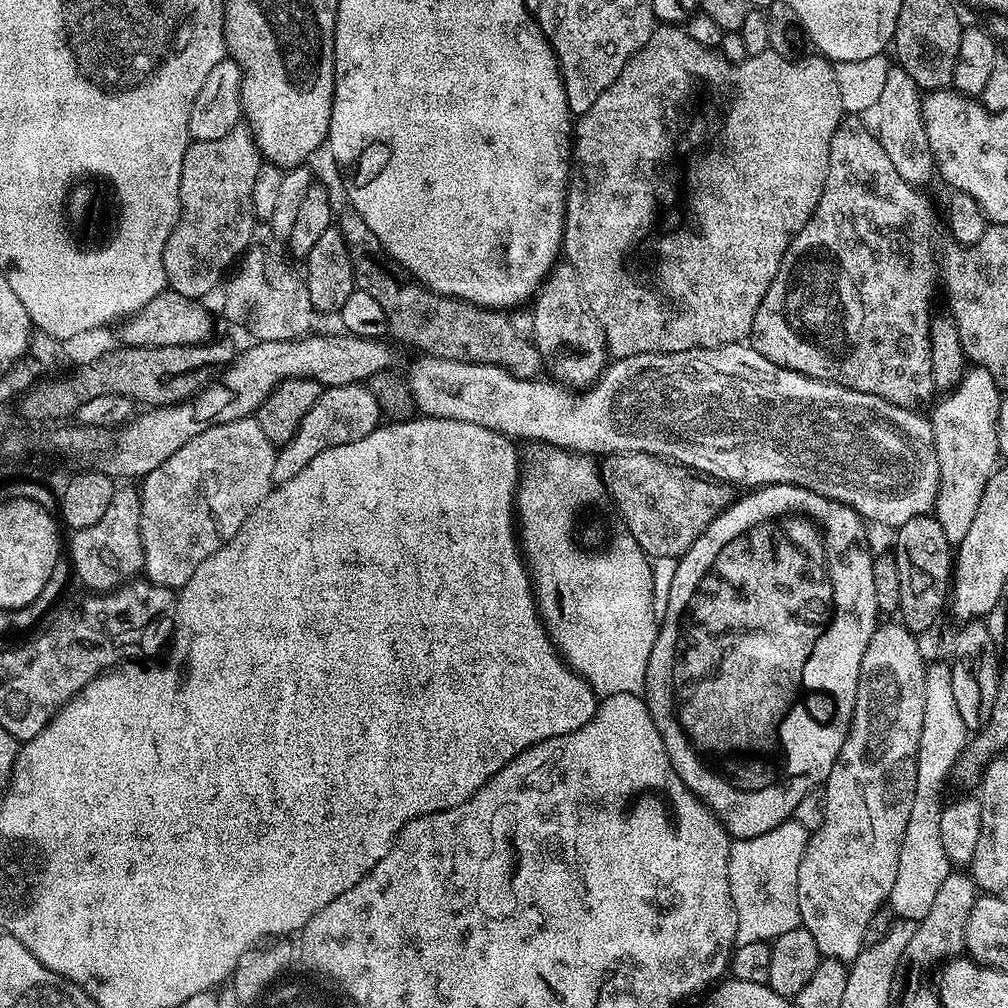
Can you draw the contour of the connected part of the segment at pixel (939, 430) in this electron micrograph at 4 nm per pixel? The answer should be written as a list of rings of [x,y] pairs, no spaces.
[[[972,366],[965,371],[959,386],[947,393],[947,395],[941,399],[944,401],[933,410],[932,416],[930,415],[932,437],[934,438],[934,450],[936,451],[936,457],[938,458],[938,474],[940,475],[940,485],[938,486],[938,494],[936,495],[934,515],[936,521],[942,526],[942,534],[946,534],[948,543],[952,546],[959,546],[962,542],[962,538],[966,538],[966,533],[970,531],[970,526],[974,523],[974,514],[978,514],[978,502],[982,502],[982,494],[986,490],[986,486],[990,482],[993,472],[995,472],[998,467],[998,461],[996,461],[996,459],[1001,459],[1002,456],[1000,443],[998,442],[998,430],[996,429],[1000,425],[1000,401],[1002,399],[1002,393],[1000,392],[1002,392],[1001,385],[997,384],[994,377],[990,374],[990,370],[986,370],[979,366]]]

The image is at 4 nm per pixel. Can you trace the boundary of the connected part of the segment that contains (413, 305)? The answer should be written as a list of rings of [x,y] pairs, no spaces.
[[[345,210],[341,216],[339,213],[338,227],[344,253],[352,267],[355,287],[366,290],[366,294],[370,294],[370,298],[375,298],[378,306],[382,306],[391,339],[401,340],[426,356],[498,366],[523,380],[534,380],[541,375],[542,361],[535,343],[527,335],[520,336],[519,330],[504,317],[507,315],[503,311],[479,308],[477,304],[467,304],[465,300],[429,292],[389,256],[378,242],[374,230],[362,222],[358,213],[351,210]]]

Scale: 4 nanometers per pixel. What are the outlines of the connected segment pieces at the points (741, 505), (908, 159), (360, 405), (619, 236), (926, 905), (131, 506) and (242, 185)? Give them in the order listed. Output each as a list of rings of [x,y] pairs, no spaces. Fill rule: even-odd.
[[[765,484],[749,492],[752,492],[749,496],[744,496],[741,500],[739,497],[721,516],[714,518],[714,522],[710,522],[710,526],[695,540],[690,546],[690,550],[686,550],[683,556],[675,561],[674,567],[676,569],[673,570],[672,581],[668,584],[668,605],[665,608],[663,605],[662,608],[662,619],[658,624],[654,650],[650,652],[650,662],[646,666],[646,682],[642,693],[650,714],[654,718],[654,726],[658,726],[658,730],[662,734],[666,754],[670,758],[678,778],[682,778],[686,787],[716,815],[716,819],[723,824],[724,831],[728,833],[729,837],[737,840],[758,838],[758,834],[766,834],[766,830],[774,830],[774,826],[778,826],[783,820],[793,819],[798,802],[802,802],[802,798],[806,798],[808,792],[819,789],[828,779],[830,770],[848,737],[848,727],[852,721],[852,707],[856,701],[856,691],[858,690],[858,674],[862,664],[862,654],[866,652],[866,646],[870,644],[870,638],[876,633],[878,627],[878,619],[876,620],[878,609],[874,598],[874,570],[872,569],[874,556],[873,553],[868,553],[868,548],[864,545],[863,526],[865,527],[865,525],[862,523],[862,517],[850,506],[820,496],[808,488],[800,488],[797,484]]]
[[[892,66],[886,74],[886,83],[883,85],[882,94],[878,97],[875,107],[876,124],[874,131],[880,137],[882,150],[890,157],[894,170],[913,186],[924,186],[934,180],[936,163],[930,150],[930,138],[926,138],[924,119],[922,118],[922,91],[906,70],[899,66]]]
[[[364,384],[324,388],[318,402],[314,402],[306,418],[302,418],[294,438],[290,438],[290,442],[277,451],[272,475],[273,485],[290,482],[290,478],[294,478],[294,474],[299,474],[314,458],[318,458],[322,450],[330,450],[334,446],[366,438],[366,434],[373,432],[381,420],[378,402],[374,402],[374,394],[370,394],[370,390]]]
[[[660,26],[650,38],[650,42],[646,42],[646,46],[642,50],[638,50],[628,59],[628,64],[622,70],[622,74],[618,74],[616,81],[602,94],[598,94],[598,102],[594,102],[594,106],[590,106],[590,110],[579,113],[574,124],[574,143],[570,153],[568,196],[564,199],[562,256],[577,272],[577,280],[581,284],[584,303],[587,304],[588,311],[592,313],[604,331],[604,341],[608,347],[609,357],[621,360],[639,352],[685,352],[695,348],[717,348],[723,344],[739,344],[751,337],[754,318],[758,314],[758,306],[762,306],[762,298],[766,298],[766,290],[770,290],[780,269],[780,264],[784,261],[786,250],[791,246],[792,239],[806,226],[806,222],[812,217],[822,198],[822,190],[826,186],[826,174],[830,166],[830,138],[834,138],[834,130],[838,130],[841,120],[846,116],[842,106],[841,92],[839,92],[835,78],[833,61],[819,54],[811,55],[804,56],[801,60],[792,60],[796,58],[789,58],[787,55],[769,48],[757,56],[749,56],[741,64],[732,64],[719,50],[694,42],[694,38],[690,38],[690,34],[683,27]]]
[[[929,667],[924,673],[924,717],[922,718],[922,738],[918,746],[916,755],[916,793],[914,794],[914,806],[912,807],[913,822],[906,826],[906,834],[902,842],[902,850],[898,854],[898,878],[894,878],[894,886],[890,890],[886,901],[887,907],[892,909],[893,917],[902,919],[922,920],[930,911],[934,898],[937,897],[938,890],[942,887],[942,882],[946,881],[950,873],[950,865],[946,858],[946,850],[942,850],[942,834],[939,823],[933,822],[934,808],[932,804],[939,805],[940,788],[944,778],[953,771],[956,761],[960,758],[960,753],[964,751],[970,733],[968,727],[962,722],[962,714],[958,714],[958,706],[954,706],[954,694],[949,677],[944,676],[938,669]]]
[[[117,487],[114,498],[110,498],[110,506],[106,506],[102,518],[94,522],[94,526],[75,529],[72,536],[72,568],[76,576],[85,584],[85,589],[96,594],[107,594],[125,583],[126,578],[137,575],[144,567],[144,547],[140,545],[140,493],[134,487]]]
[[[237,126],[230,134],[222,134],[222,138],[209,140],[192,140],[186,154],[182,158],[182,172],[178,182],[178,198],[180,212],[176,225],[164,240],[162,250],[162,266],[166,270],[167,287],[180,296],[191,300],[200,300],[208,296],[225,279],[226,273],[240,260],[253,243],[252,224],[252,190],[254,178],[258,178],[258,170],[262,157],[256,149],[252,132],[247,126]]]

